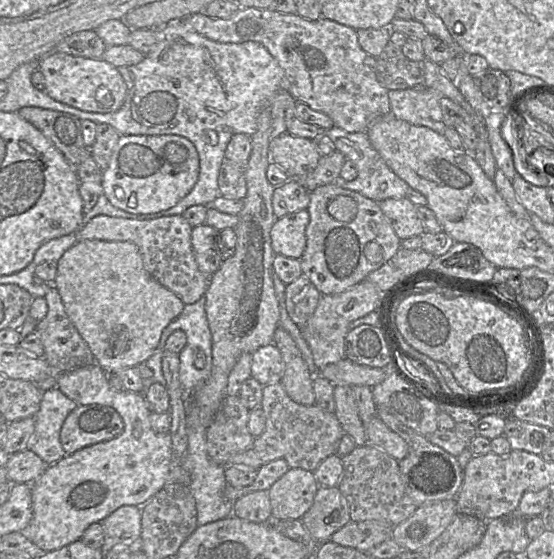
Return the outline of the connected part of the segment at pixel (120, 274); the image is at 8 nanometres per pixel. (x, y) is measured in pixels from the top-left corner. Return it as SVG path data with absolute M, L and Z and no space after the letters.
M77 241L58 260L52 284L59 292L66 314L89 346L94 361L106 373L135 367L146 361L158 348L163 329L180 315L185 306L178 295L147 272L139 248L129 241Z

